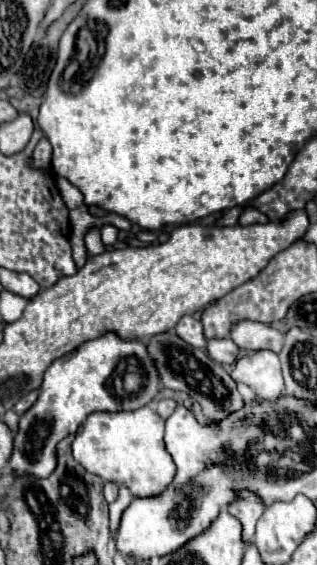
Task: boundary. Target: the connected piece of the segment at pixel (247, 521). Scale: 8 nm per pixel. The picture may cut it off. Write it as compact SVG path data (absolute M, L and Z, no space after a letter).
M240 494L242 500L232 502L228 506L228 512L240 520L242 524L242 540L248 544L254 538L254 528L256 522L260 520L260 516L264 514L264 506L262 502L258 502L258 498L254 498L254 494Z

